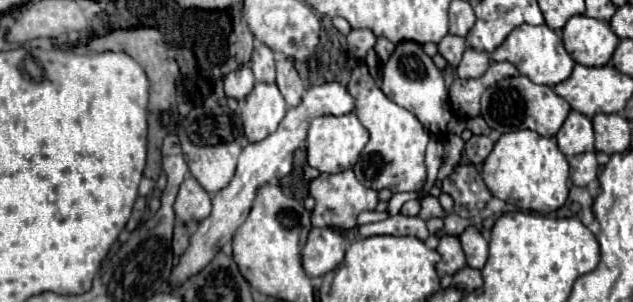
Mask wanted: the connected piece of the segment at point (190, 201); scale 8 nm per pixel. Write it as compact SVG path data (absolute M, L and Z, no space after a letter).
M187 176L175 200L175 216L183 224L191 226L205 220L209 212L211 212L211 196L201 188L201 184L193 176Z

